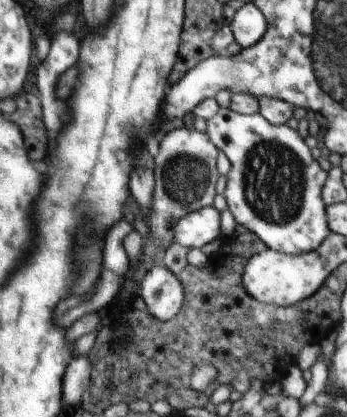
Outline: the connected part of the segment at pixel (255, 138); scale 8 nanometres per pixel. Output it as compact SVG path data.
M219 108L219 111L213 116L212 119L206 120L207 132L209 139L213 142L213 145L223 151L231 163L231 168L227 177L227 183L224 190L224 196L227 200L228 209L233 214L236 223L246 227L249 232L253 232L268 248L275 251L286 253L287 255L306 254L310 251L315 251L325 238L330 234L330 229L327 221L326 205L323 203L321 197L324 183L328 177L328 172L321 169L317 160L311 156L311 150L305 144L305 140L301 139L301 135L297 133L297 130L291 129L291 127L285 125L273 125L269 123L260 112L253 115L245 115L237 113L231 109Z

